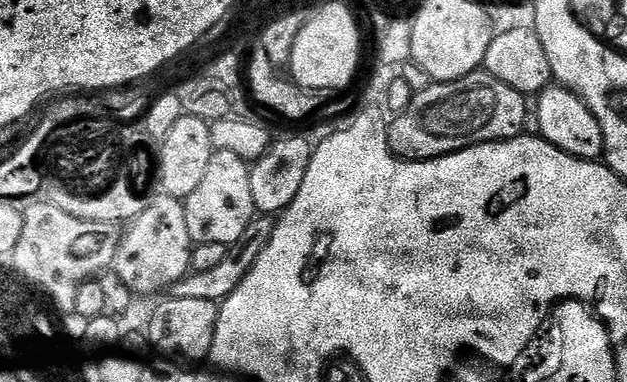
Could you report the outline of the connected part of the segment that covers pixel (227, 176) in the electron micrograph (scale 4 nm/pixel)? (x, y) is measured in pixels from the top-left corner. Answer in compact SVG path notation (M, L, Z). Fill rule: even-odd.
M217 150L212 155L212 163L208 163L208 171L200 182L200 187L196 187L196 191L192 191L192 195L184 200L188 235L194 245L224 243L228 246L236 243L236 239L244 235L244 227L248 227L248 223L256 215L250 165L240 159L240 155L232 155L232 151Z

